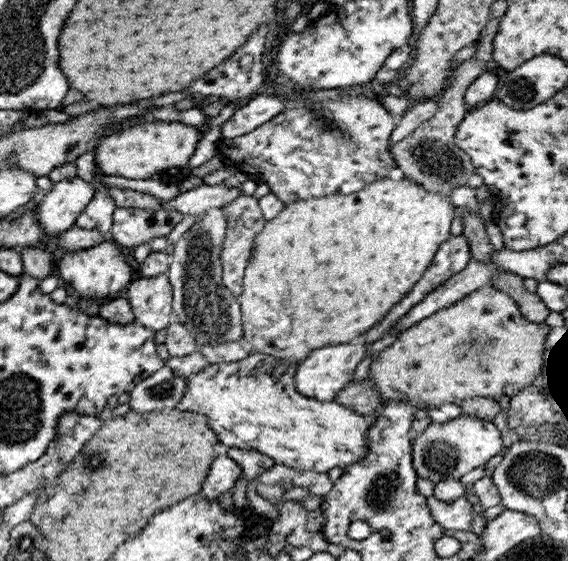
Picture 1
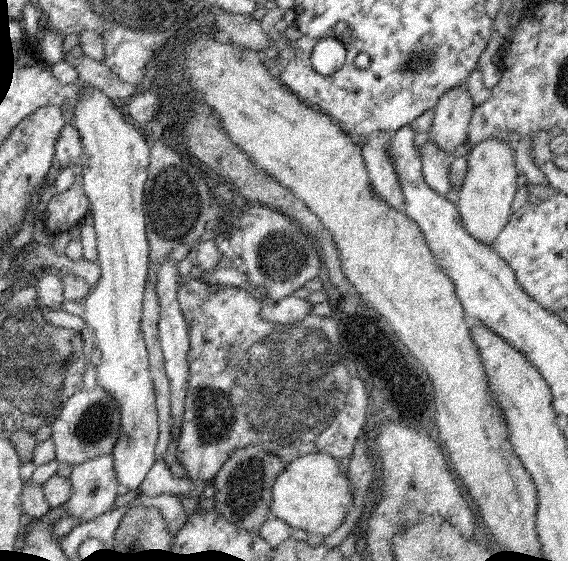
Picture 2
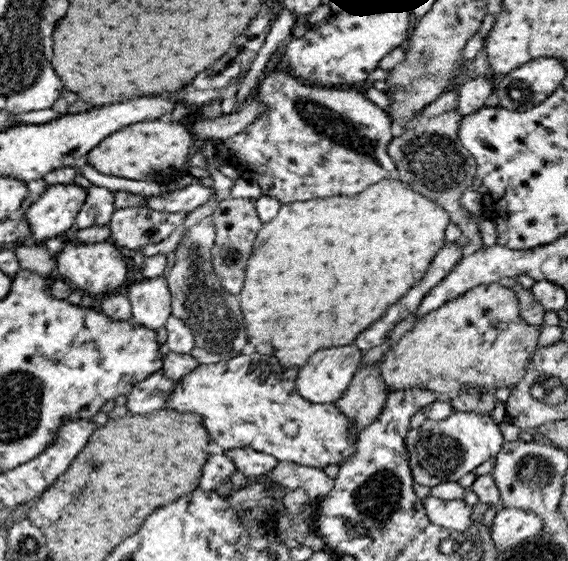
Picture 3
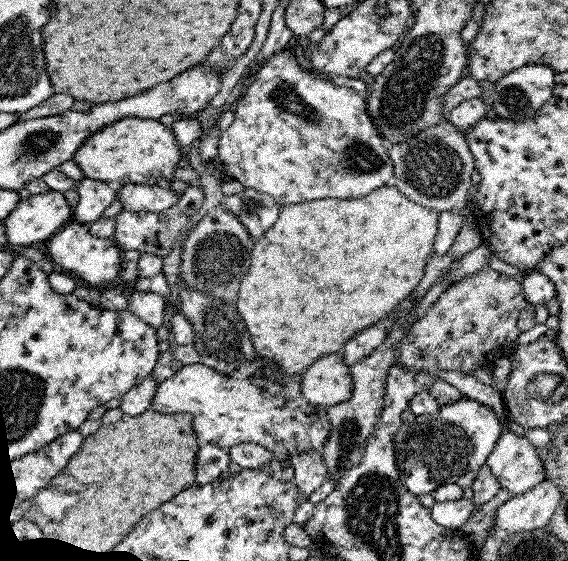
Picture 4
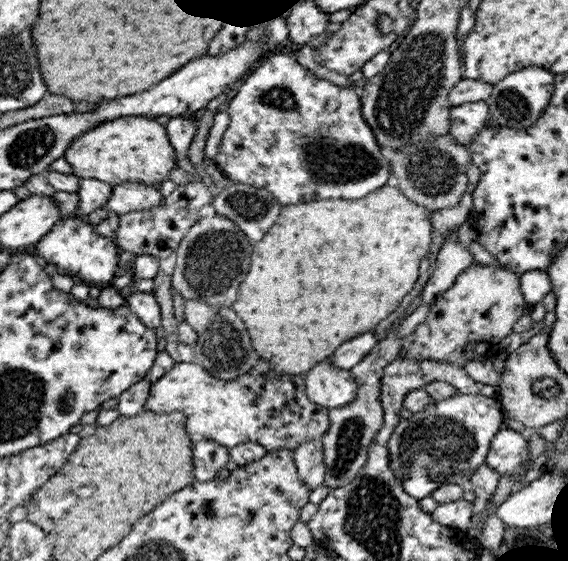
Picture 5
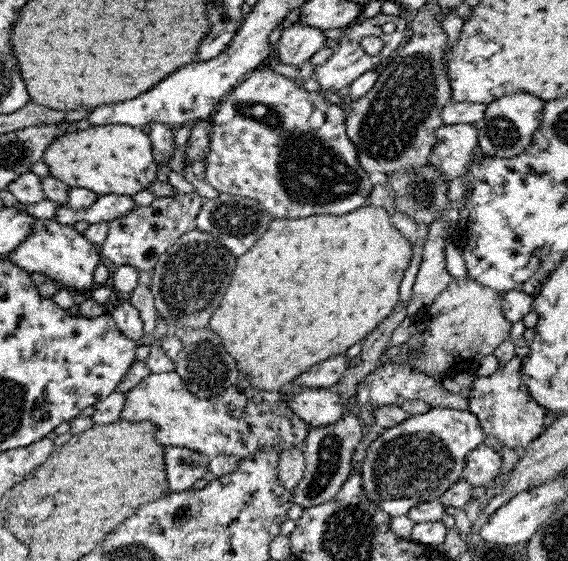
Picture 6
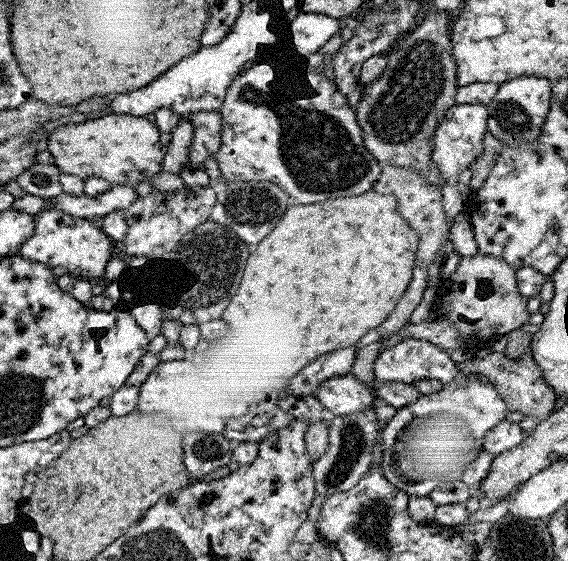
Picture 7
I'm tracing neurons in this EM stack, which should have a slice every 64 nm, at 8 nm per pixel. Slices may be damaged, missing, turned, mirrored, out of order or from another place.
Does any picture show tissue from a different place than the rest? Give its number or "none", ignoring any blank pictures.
2

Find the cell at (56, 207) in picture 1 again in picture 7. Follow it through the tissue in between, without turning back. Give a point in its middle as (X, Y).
(0, 236)

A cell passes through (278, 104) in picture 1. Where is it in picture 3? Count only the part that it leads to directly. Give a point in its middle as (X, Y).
(221, 128)

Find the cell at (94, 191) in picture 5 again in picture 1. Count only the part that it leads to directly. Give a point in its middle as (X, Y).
(98, 215)

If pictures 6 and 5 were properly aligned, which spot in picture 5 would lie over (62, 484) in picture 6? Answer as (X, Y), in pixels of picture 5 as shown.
(85, 476)

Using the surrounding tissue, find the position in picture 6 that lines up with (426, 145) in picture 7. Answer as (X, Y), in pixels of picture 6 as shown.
(414, 164)

